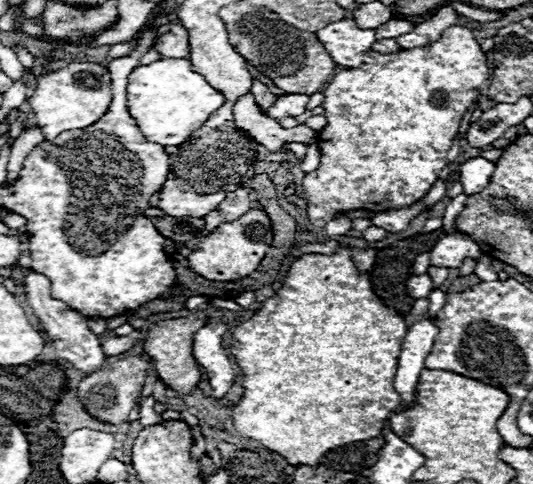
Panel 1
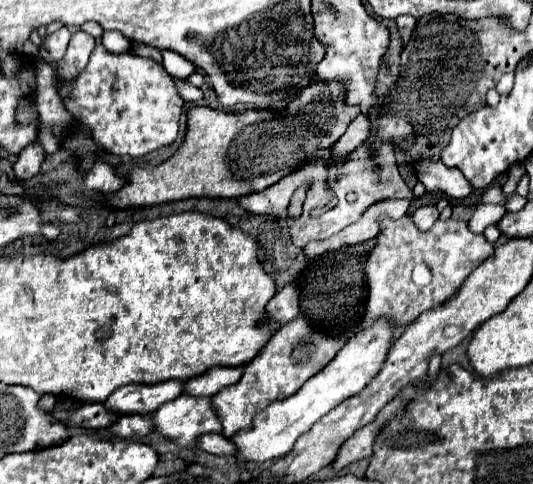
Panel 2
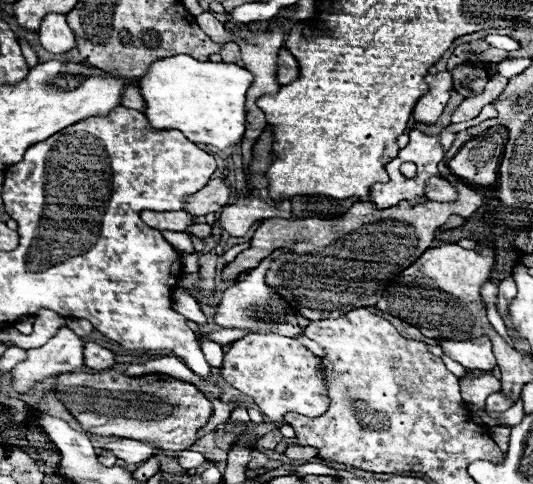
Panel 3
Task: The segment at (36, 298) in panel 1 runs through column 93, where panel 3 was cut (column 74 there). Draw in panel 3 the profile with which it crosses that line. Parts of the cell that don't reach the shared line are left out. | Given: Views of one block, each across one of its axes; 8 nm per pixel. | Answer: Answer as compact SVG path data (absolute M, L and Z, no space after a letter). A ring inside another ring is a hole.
M68 326L40 348L30 348L28 358L12 370L12 388L20 394L28 392L34 382L48 376L76 372L84 368L84 340Z

